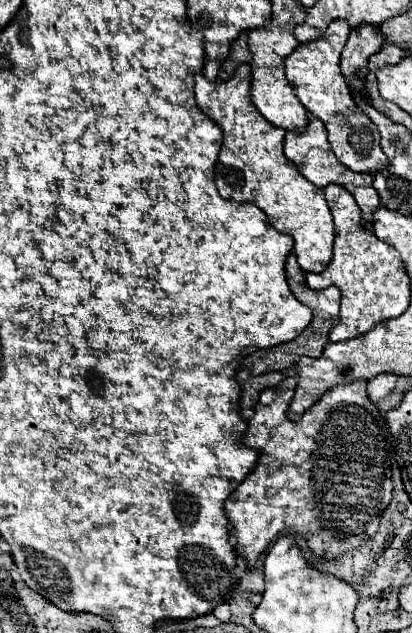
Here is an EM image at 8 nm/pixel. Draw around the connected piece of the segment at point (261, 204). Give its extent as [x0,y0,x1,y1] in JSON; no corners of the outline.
[195,65,335,271]

